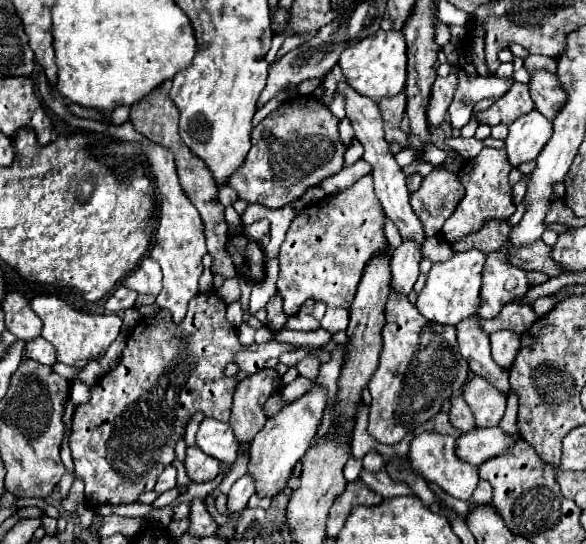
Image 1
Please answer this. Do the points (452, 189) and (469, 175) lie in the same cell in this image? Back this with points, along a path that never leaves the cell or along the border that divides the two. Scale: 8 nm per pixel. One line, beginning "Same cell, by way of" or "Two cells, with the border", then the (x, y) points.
Two cells, with the border (441, 235), (446, 220), (454, 213), (454, 210), (456, 210), (465, 194), (464, 185), (460, 182), (458, 173)

